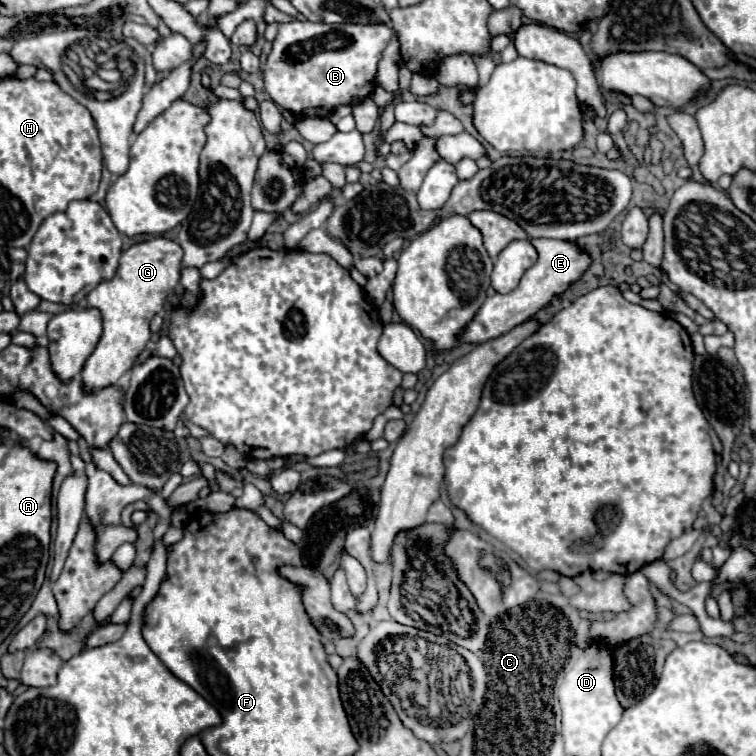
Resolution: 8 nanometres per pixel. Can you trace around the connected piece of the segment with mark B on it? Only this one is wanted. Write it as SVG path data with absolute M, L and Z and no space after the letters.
M309 21L281 23L273 41L273 49L263 65L265 91L275 105L291 111L295 117L329 117L337 105L353 105L373 93L377 63L391 39L391 31L393 29L389 25L327 25Z

